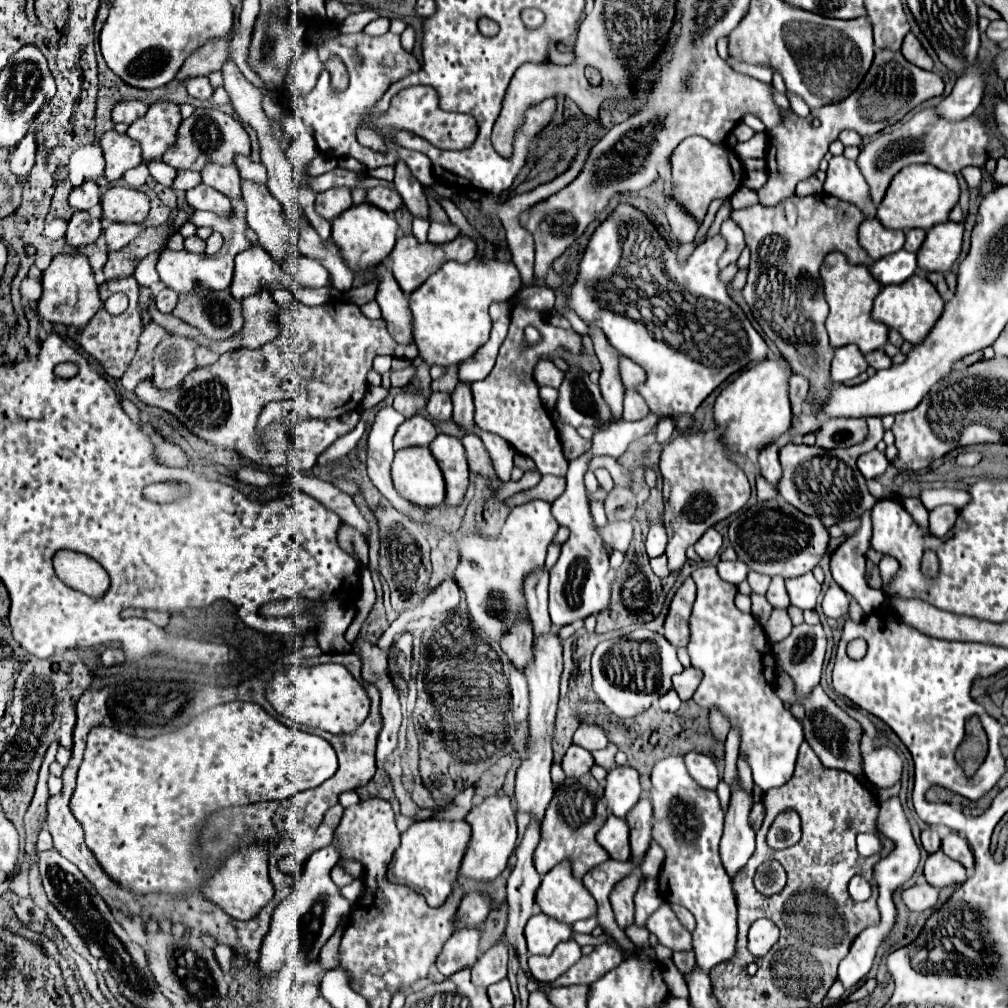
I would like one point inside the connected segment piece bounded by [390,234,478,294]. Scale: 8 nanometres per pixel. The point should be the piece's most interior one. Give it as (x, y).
(412, 262)

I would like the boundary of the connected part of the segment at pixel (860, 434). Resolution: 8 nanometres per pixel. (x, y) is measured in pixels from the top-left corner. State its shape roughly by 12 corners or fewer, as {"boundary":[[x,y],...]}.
{"boundary":[[830,418],[816,434],[824,450],[868,436],[864,418]]}

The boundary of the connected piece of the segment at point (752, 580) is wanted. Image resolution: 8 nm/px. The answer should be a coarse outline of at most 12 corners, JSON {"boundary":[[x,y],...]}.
{"boundary":[[758,572],[748,574],[748,584],[756,594],[766,594],[770,578]]}

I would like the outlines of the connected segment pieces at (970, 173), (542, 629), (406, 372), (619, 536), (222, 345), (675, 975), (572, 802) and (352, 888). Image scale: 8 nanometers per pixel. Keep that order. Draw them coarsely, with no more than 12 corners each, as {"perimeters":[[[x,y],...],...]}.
{"perimeters":[[[964,168],[962,176],[970,188],[980,188],[982,172]],[[540,568],[524,582],[534,636],[552,630],[548,572]],[[410,364],[400,372],[392,372],[392,386],[404,388],[416,376],[416,366]],[[610,522],[598,532],[614,550],[628,550],[630,522]],[[272,290],[242,300],[244,328],[216,344],[220,354],[260,348],[278,336]],[[672,960],[664,962],[664,982],[672,996],[688,998],[686,980]],[[594,780],[556,788],[538,874],[570,858],[574,876],[610,860],[596,842],[608,810]],[[356,878],[342,888],[346,900],[356,900],[362,894],[364,882]]]}

